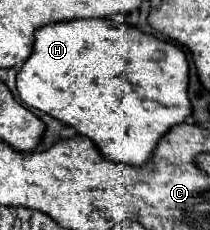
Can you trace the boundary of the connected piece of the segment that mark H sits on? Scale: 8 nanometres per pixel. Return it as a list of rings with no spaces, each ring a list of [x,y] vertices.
[[[99,18],[69,20],[39,28],[35,32],[31,58],[25,60],[17,74],[19,98],[29,108],[37,108],[75,128],[77,134],[87,136],[107,160],[131,166],[143,166],[151,158],[157,140],[171,126],[191,116],[187,84],[189,66],[183,50],[129,24],[115,24],[113,20]]]

